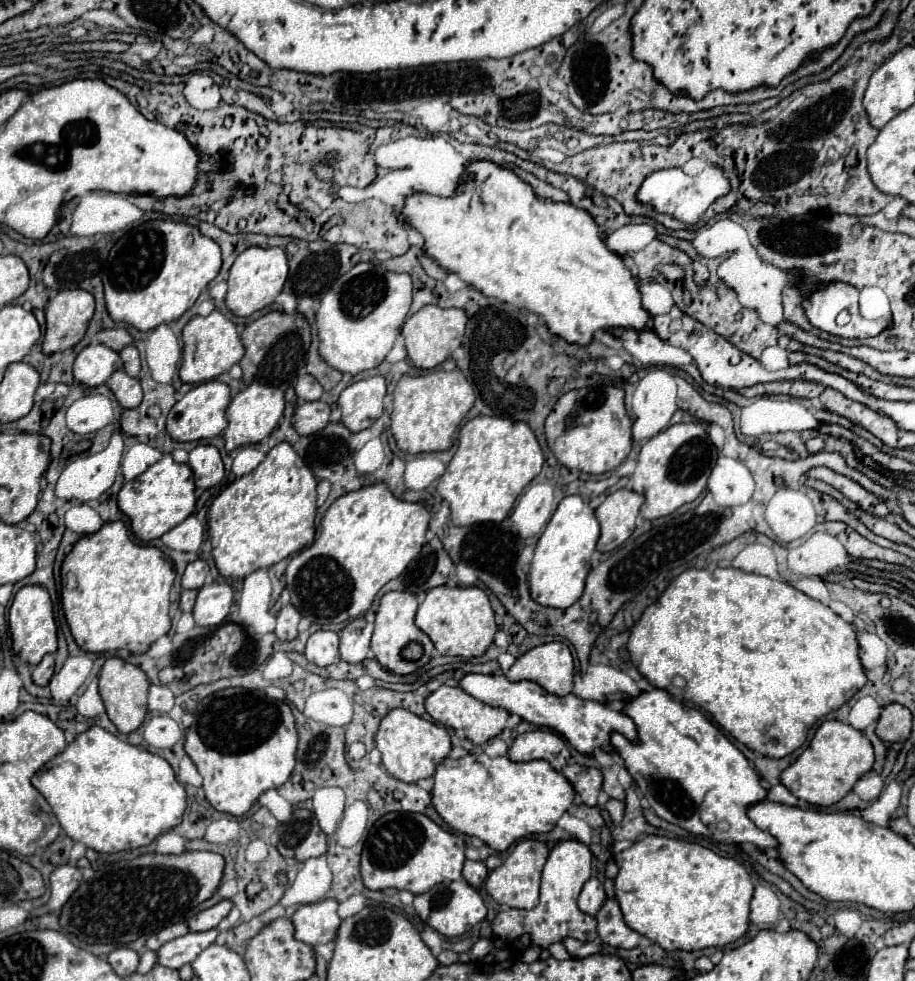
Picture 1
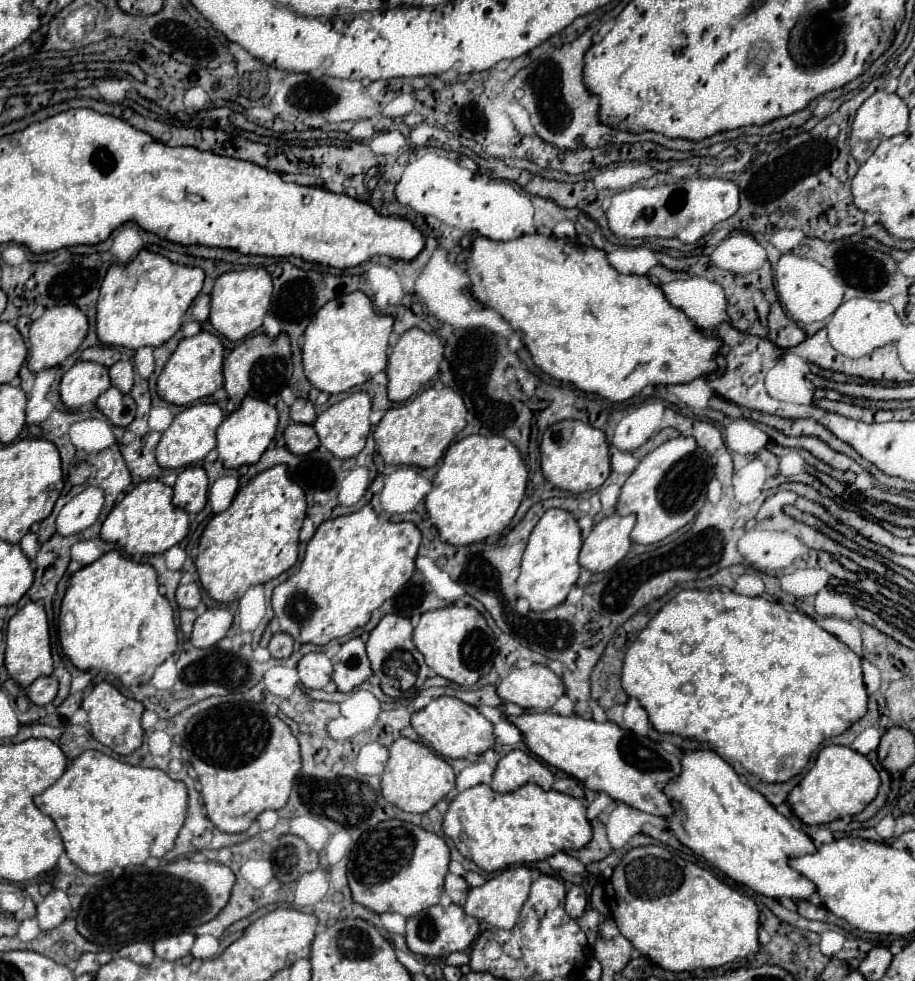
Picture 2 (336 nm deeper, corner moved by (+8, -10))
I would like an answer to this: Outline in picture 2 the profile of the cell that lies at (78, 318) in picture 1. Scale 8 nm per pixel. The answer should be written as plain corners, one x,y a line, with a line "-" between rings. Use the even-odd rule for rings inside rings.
56,305
44,311
44,315
30,325
30,355
28,355
28,369
38,373
48,367
60,365
68,355
72,355
88,333
88,319
86,313
76,305

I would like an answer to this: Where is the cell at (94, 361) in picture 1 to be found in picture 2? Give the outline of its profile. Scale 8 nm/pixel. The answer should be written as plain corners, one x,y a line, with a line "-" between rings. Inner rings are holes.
78,361
62,375
60,397
66,407
78,409
84,403
96,401
110,387
108,369
98,363

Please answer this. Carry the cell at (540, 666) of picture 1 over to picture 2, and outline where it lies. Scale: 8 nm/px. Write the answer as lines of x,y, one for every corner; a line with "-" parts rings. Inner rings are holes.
530,665
526,669
512,669
508,677
500,679
498,695
522,709
546,711
564,695
564,683
546,665

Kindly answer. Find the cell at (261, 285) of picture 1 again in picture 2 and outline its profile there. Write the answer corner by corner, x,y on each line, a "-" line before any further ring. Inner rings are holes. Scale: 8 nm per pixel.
244,269
244,271
230,271
216,279
212,289
212,309
210,309
210,323
212,327
222,333
230,341
240,341
252,331
262,325
262,319
268,311
272,299
272,277
266,269

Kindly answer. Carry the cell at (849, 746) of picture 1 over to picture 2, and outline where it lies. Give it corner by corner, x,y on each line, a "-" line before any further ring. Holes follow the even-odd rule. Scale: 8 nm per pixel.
826,745
820,749
812,769
790,791
788,805
806,825
824,825
844,815
860,813
878,793
880,777
866,755
844,745

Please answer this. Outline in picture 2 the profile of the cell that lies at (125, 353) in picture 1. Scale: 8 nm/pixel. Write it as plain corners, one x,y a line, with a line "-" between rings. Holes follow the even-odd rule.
118,361
110,367
110,379
112,385
118,387
124,393
130,393
132,385
134,385
134,365
132,361

